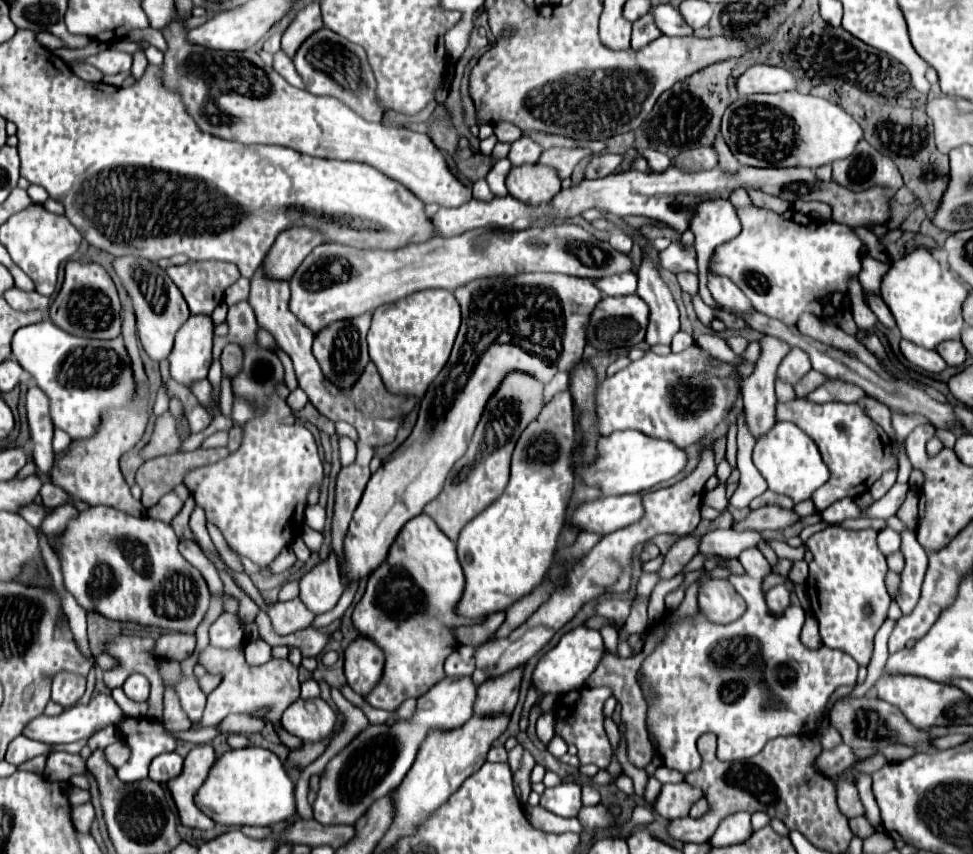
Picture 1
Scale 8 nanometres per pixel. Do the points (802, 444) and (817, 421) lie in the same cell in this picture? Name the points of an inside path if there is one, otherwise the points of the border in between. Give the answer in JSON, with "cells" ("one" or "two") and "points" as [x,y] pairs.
{"cells":"two","points":[[778,421],[792,422],[803,430],[805,434],[808,434],[817,444],[817,448],[819,448],[823,457],[823,462],[829,467],[830,473]]}

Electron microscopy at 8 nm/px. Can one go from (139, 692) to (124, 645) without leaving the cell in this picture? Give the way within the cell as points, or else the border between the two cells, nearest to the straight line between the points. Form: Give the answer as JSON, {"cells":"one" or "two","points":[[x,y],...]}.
{"cells":"two","points":[[122,688],[125,680],[131,674],[143,674],[151,683],[151,693],[147,703]]}

